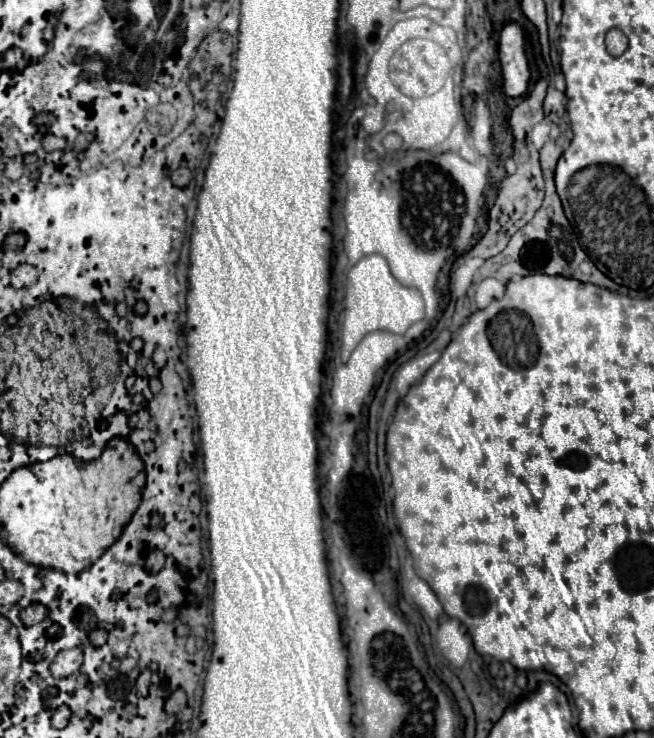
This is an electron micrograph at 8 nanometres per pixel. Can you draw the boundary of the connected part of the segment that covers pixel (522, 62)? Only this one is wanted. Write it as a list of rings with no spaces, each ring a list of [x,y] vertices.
[[[516,22],[506,24],[500,34],[500,64],[504,92],[508,96],[522,96],[528,90],[530,68],[524,50],[524,32]]]

